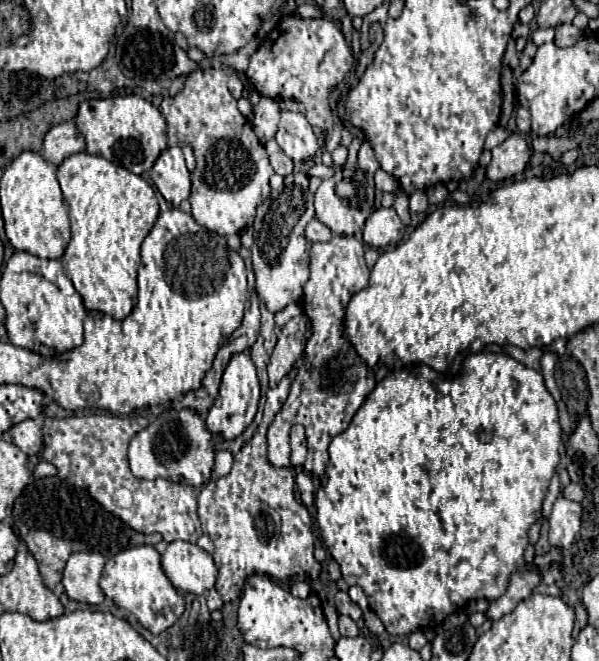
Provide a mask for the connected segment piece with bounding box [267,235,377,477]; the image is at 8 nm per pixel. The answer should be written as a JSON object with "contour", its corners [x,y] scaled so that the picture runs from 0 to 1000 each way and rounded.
{"contour":[[[559,356],[546,368],[523,368],[516,389],[519,389],[519,419],[506,437],[506,467],[519,483],[523,504],[509,522],[506,549],[499,552],[489,570],[489,582],[476,607],[476,613],[479,616],[486,613],[486,619],[479,619],[476,625],[472,616],[446,655],[449,664],[446,691],[459,707],[479,707],[486,685],[482,649],[489,643],[506,643],[516,670],[509,713],[519,722],[536,722],[543,716],[543,700],[549,697],[546,676],[553,664],[583,646],[589,628],[596,625],[609,601],[623,592],[629,570],[626,561],[613,555],[606,543],[599,543],[593,525],[576,510],[573,498],[573,480],[583,452],[589,449],[589,443],[613,434],[616,425],[616,407],[606,392],[606,368],[596,365],[593,359]]]}

